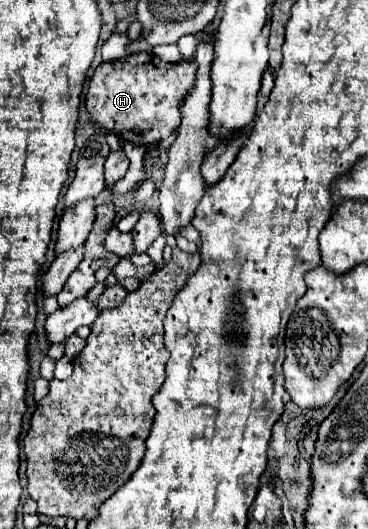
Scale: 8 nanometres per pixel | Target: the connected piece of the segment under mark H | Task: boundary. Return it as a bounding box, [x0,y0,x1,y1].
[86,53,196,145]

